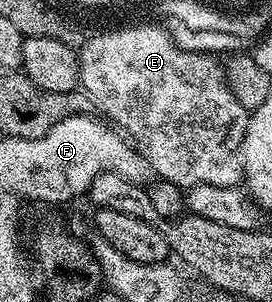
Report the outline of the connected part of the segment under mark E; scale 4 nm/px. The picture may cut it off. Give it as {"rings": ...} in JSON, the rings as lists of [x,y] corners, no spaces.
{"rings":[[[155,22],[135,24],[132,32],[116,32],[112,28],[96,31],[95,34],[96,36],[88,35],[78,49],[82,91],[86,92],[88,101],[94,107],[96,104],[104,112],[102,115],[108,121],[114,122],[126,133],[154,175],[160,181],[173,183],[182,190],[202,184],[230,188],[242,185],[241,153],[249,111],[241,106],[228,84],[220,57],[181,49],[167,28]]]}

